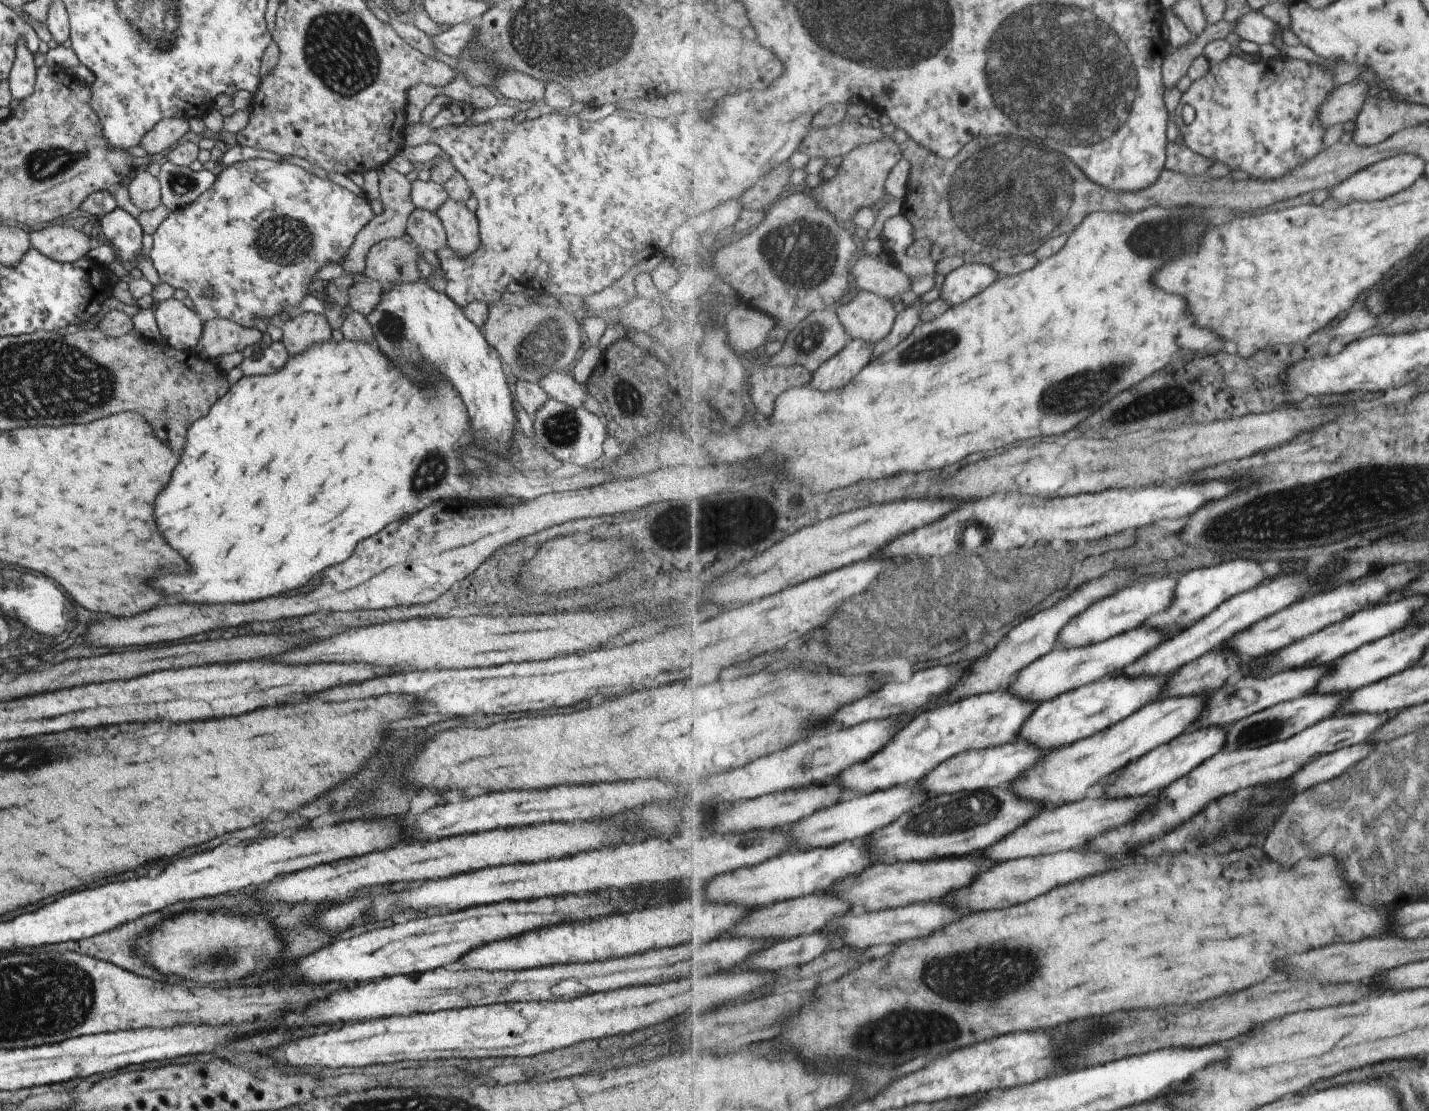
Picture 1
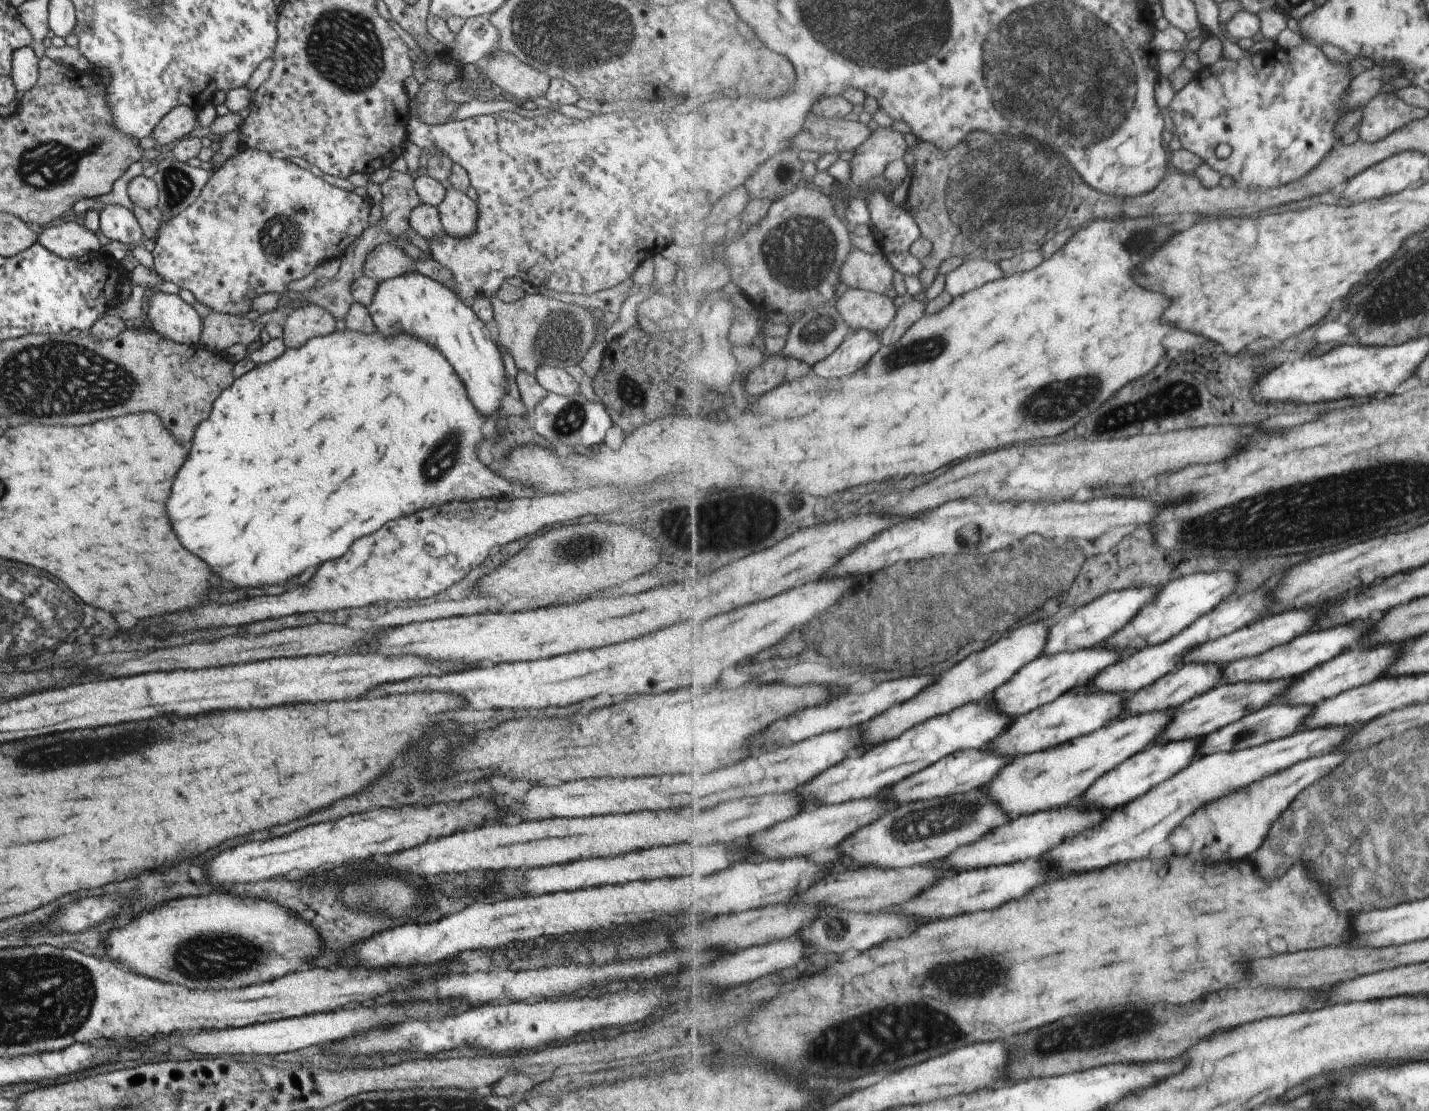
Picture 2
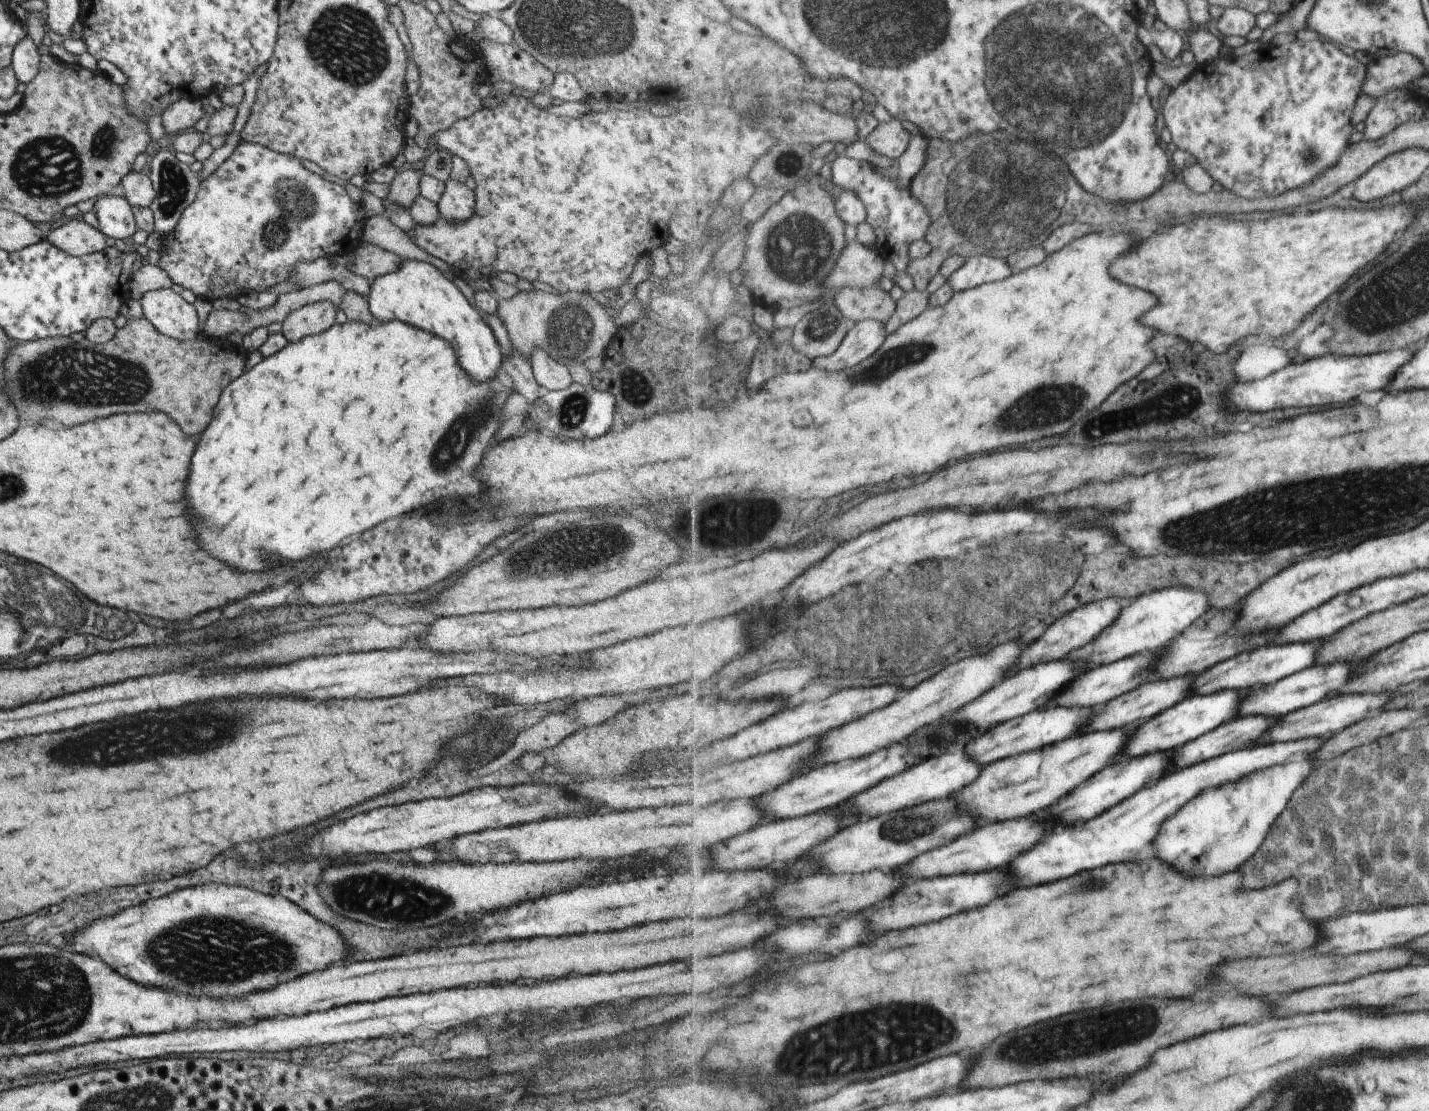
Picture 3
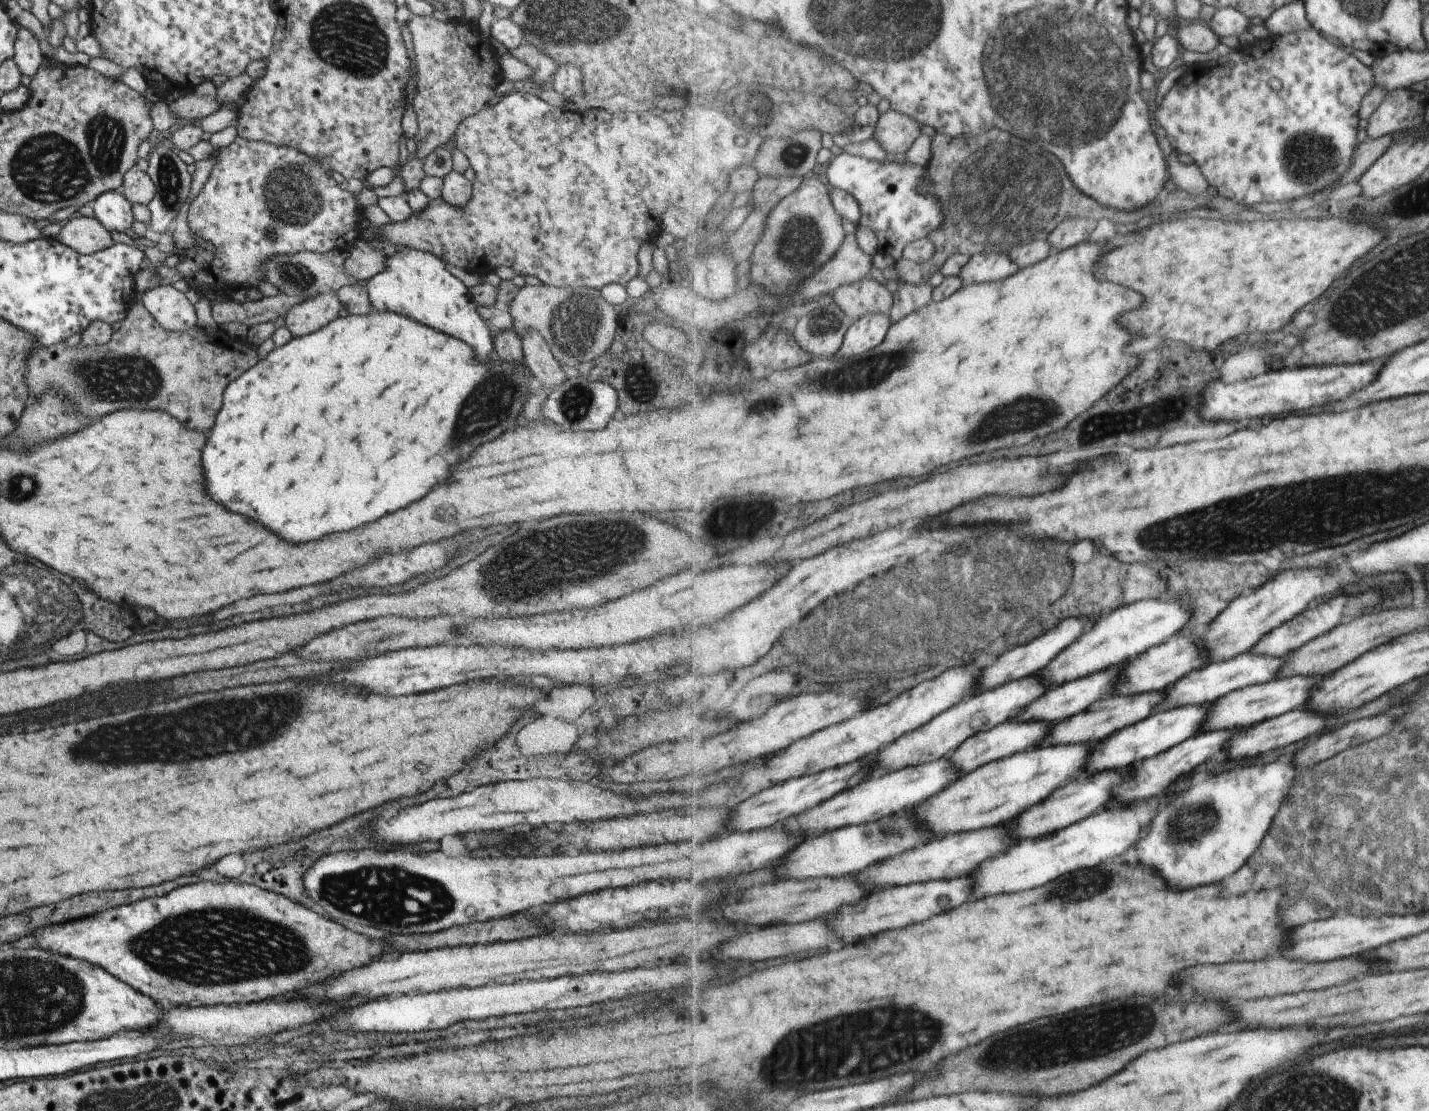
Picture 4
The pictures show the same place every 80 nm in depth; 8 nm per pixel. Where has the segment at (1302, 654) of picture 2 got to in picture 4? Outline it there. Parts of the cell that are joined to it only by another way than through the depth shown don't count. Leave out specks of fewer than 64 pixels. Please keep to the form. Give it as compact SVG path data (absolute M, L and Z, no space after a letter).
M1245 654L1245 656L1239 656L1239 658L1232 658L1229 662L1211 664L1211 666L1205 665L1190 672L1187 676L1181 677L1178 682L1163 690L1164 699L1160 702L1157 710L1168 711L1189 705L1212 704L1234 690L1273 680L1280 673L1283 664L1283 660L1279 660L1279 658L1261 658L1261 656Z

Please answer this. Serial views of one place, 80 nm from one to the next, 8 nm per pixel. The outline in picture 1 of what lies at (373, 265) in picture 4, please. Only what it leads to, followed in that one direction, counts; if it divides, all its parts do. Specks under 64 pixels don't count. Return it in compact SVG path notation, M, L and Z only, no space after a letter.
M399 239L375 243L363 258L361 272L378 283L394 285L419 279L416 245Z

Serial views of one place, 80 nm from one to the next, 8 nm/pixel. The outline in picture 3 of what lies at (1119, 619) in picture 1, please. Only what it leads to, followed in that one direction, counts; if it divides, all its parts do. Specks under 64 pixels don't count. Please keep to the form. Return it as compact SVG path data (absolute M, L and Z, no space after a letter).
M1109 598L1101 601L1089 603L1079 609L1075 609L1069 614L1057 619L1053 624L1048 626L1045 632L1037 639L1028 644L1027 650L1025 650L1024 655L1016 662L1013 672L1021 672L1034 666L1037 666L1039 663L1050 663L1053 661L1061 661L1065 659L1068 654L1075 649L1081 648L1082 646L1088 645L1089 642L1095 640L1108 626L1118 617L1118 614L1122 611L1122 608L1125 606L1125 601L1123 599Z

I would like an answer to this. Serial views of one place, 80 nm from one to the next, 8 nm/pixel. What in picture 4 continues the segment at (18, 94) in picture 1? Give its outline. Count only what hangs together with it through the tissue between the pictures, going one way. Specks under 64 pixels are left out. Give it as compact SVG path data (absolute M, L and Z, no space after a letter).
M18 27L12 59L22 74L27 76L34 75L40 62L44 60L44 56L39 51L39 45L37 45L37 39L28 28Z

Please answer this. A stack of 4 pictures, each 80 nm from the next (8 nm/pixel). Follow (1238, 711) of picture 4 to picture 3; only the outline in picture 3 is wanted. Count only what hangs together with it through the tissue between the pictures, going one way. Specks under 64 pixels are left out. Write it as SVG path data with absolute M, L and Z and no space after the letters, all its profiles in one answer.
M1331 664L1331 666L1321 666L1321 668L1302 669L1287 678L1278 680L1270 685L1262 687L1253 687L1248 694L1248 699L1240 704L1239 717L1250 716L1273 716L1289 714L1290 712L1311 706L1312 704L1321 702L1331 694L1335 694L1333 690L1341 688L1343 684L1349 682L1353 674L1353 666L1349 664Z

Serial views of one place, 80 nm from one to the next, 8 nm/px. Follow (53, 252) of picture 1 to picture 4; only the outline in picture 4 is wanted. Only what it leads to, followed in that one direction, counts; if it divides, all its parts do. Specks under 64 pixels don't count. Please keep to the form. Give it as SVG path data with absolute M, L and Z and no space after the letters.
M73 215L63 224L57 240L81 254L91 254L113 245L109 231L95 217Z

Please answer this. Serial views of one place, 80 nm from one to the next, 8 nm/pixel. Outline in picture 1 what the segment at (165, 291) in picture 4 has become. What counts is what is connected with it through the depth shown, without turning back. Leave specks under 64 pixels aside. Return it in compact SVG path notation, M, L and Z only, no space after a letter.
M173 297L152 307L161 340L180 351L195 350L202 331L202 320L187 302Z

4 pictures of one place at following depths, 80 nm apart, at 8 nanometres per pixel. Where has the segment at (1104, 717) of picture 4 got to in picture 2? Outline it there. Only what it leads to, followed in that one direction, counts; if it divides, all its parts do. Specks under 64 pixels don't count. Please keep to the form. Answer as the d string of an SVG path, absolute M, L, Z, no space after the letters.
M1185 663L1175 668L1175 671L1162 676L1153 684L1139 690L1139 692L1131 693L1126 700L1126 705L1120 714L1121 720L1128 719L1145 713L1165 712L1168 709L1176 709L1195 698L1205 694L1213 687L1219 686L1223 682L1223 665L1203 664L1203 663Z

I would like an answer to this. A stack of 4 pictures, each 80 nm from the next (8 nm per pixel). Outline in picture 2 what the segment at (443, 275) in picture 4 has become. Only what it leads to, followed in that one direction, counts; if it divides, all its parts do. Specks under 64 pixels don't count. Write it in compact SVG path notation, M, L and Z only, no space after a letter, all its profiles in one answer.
M413 270L395 278L379 281L367 309L376 330L381 334L392 335L403 331L438 348L446 361L449 361L455 374L462 380L467 396L477 412L488 417L499 410L500 400L504 393L501 387L501 378L505 373L502 356L496 343L491 340L489 330L471 310L469 302L463 302L446 285Z

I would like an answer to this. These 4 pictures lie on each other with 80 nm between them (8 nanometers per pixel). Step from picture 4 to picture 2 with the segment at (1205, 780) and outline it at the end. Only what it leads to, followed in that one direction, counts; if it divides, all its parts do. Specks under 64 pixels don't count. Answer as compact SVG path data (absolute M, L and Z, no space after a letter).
M1333 751L1328 755L1313 757L1271 776L1254 782L1251 786L1236 790L1217 799L1217 802L1205 804L1201 812L1194 812L1183 820L1181 828L1173 829L1169 842L1175 848L1177 856L1191 856L1195 862L1227 862L1227 860L1243 860L1264 846L1279 816L1288 810L1296 797L1304 795L1305 788L1313 782L1327 776L1335 766L1347 758L1347 753Z

